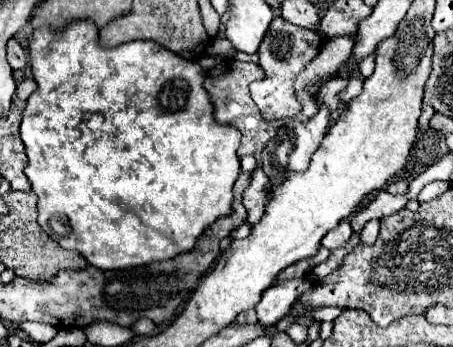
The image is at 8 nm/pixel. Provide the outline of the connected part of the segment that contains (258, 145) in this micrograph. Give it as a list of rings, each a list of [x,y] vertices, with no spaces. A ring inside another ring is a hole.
[[[224,61],[222,65],[210,69],[204,79],[204,89],[208,91],[208,95],[212,99],[216,121],[224,123],[224,125],[232,125],[242,133],[242,145],[238,149],[240,157],[262,153],[266,143],[270,139],[274,139],[278,129],[282,127],[282,121],[266,121],[260,115],[256,103],[252,101],[248,85],[250,85],[250,81],[256,81],[256,79],[264,79],[264,69],[256,63],[240,63],[240,61]]]

